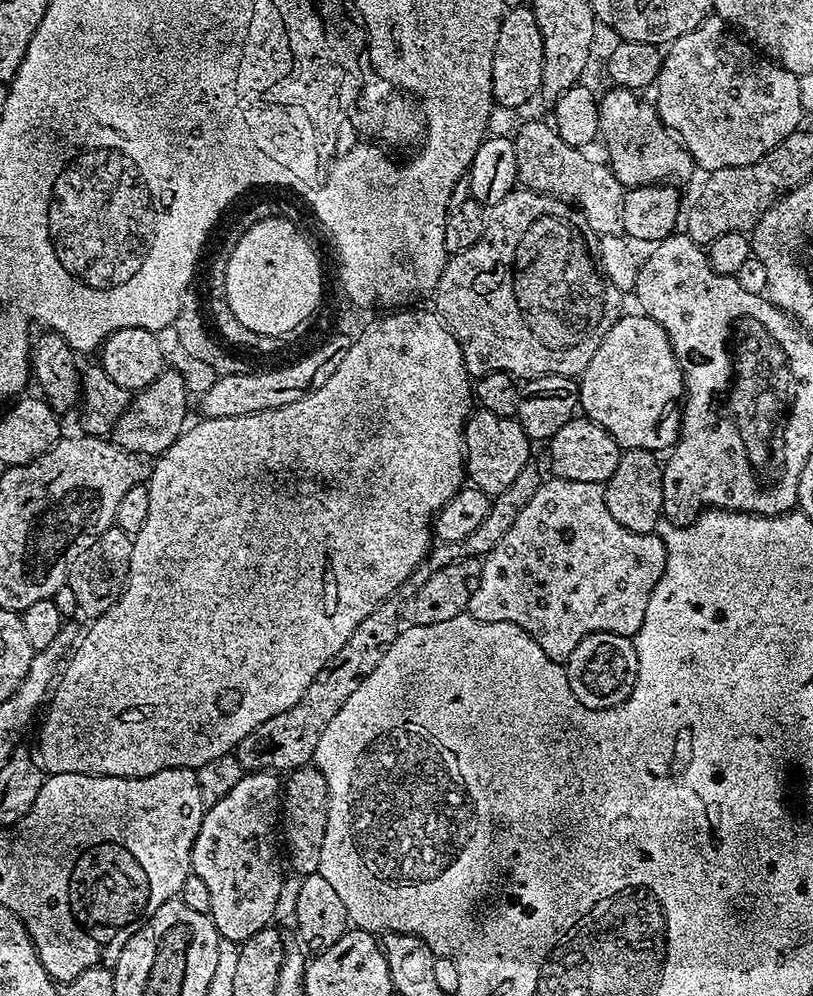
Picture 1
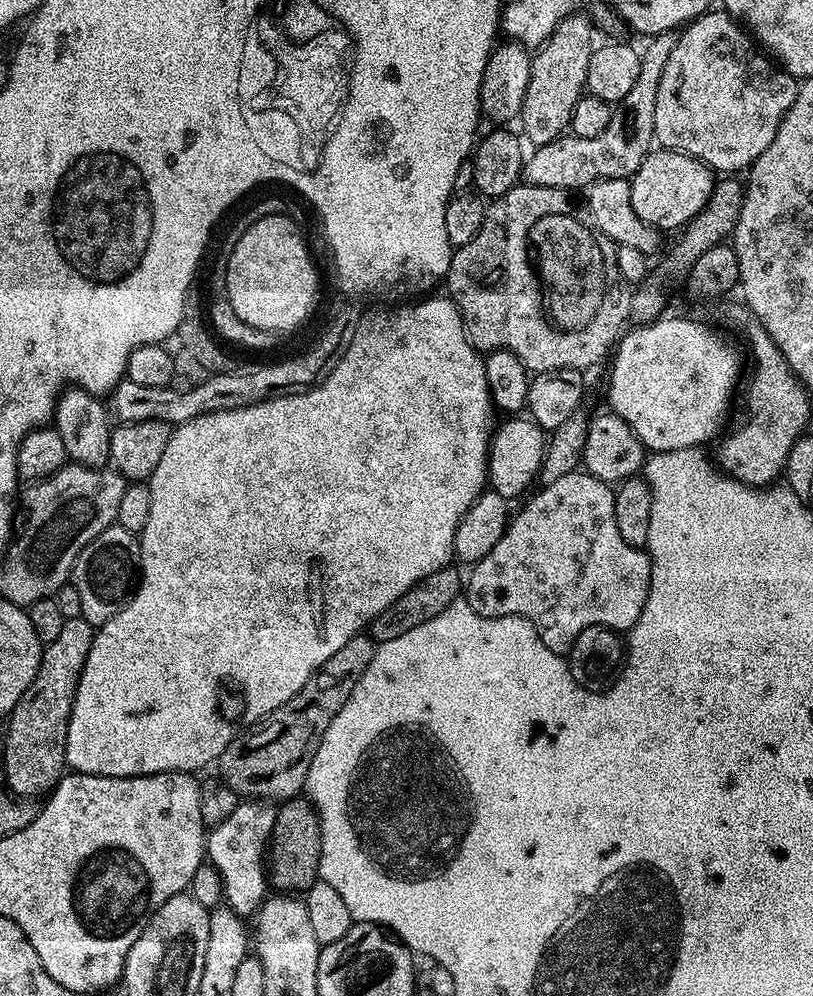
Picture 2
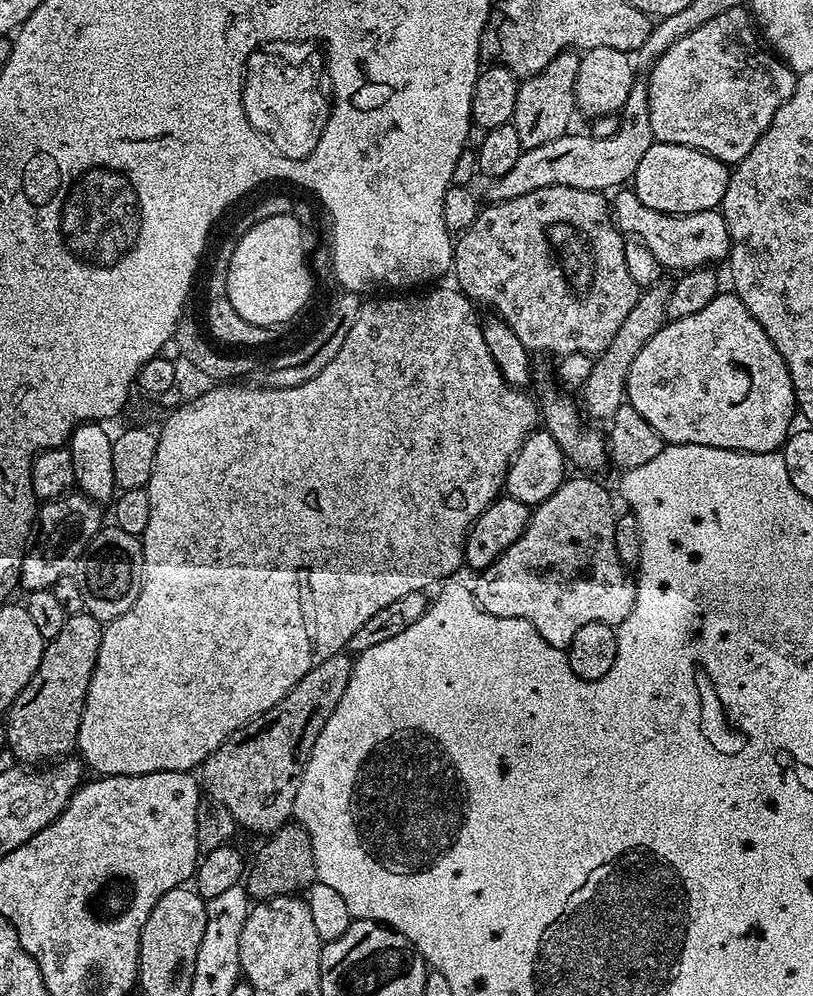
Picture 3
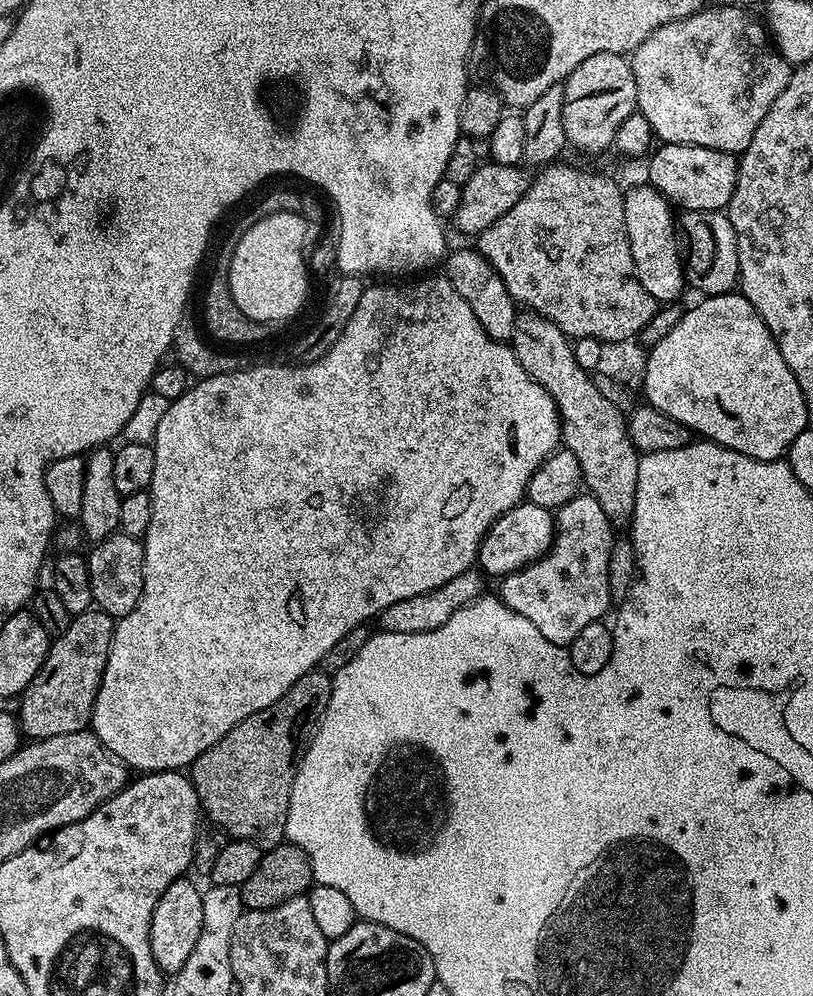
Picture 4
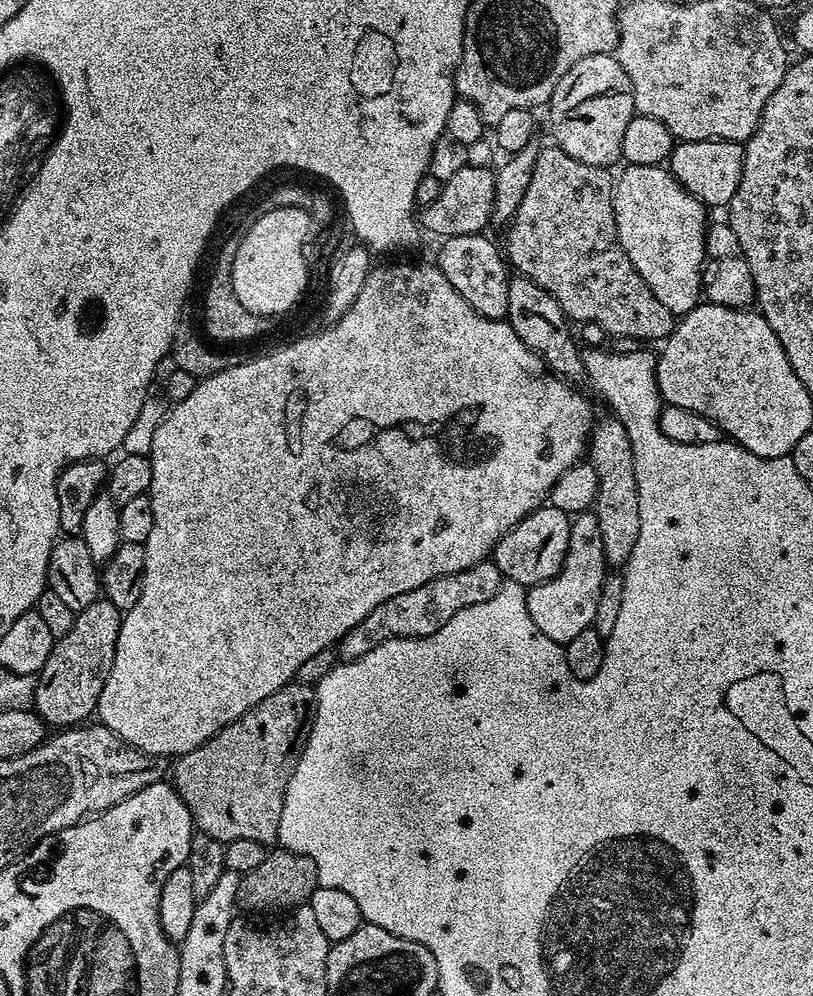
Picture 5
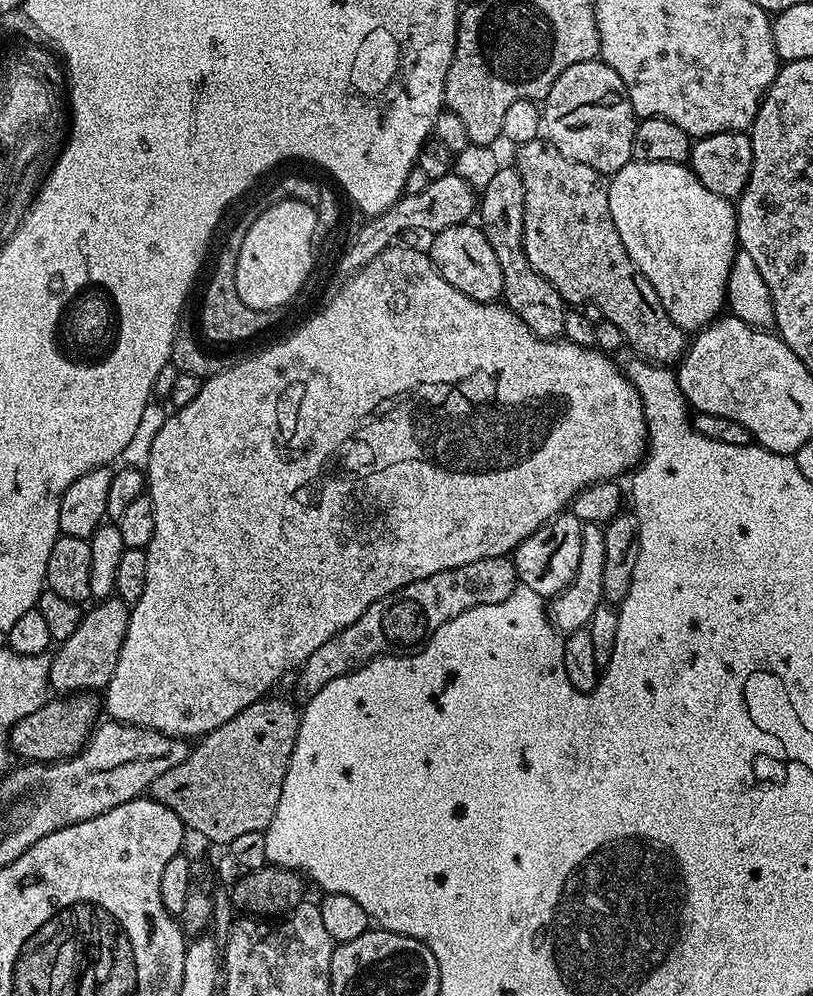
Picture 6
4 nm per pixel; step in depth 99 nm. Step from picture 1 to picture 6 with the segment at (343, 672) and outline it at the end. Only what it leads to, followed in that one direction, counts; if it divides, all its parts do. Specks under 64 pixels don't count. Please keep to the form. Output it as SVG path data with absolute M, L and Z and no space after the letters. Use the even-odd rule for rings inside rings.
M265 698L263 700L255 700L250 706L246 706L246 710L242 710L234 718L230 718L230 722L226 722L222 726L218 726L213 732L208 732L199 737L191 745L187 758L182 762L178 762L178 766L170 766L170 770L166 770L166 774L162 774L158 778L154 778L150 789L151 799L162 802L164 806L170 810L174 810L174 814L178 814L178 818L184 823L185 829L197 832L200 836L205 836L208 840L213 840L216 844L224 844L231 846L234 838L238 838L241 834L254 834L255 832L265 833L268 831L270 822L274 818L274 810L278 810L278 798L282 798L282 782L286 782L286 770L290 766L290 758L294 754L294 746L298 738L298 726L300 725L300 712L288 700L272 700L273 698Z

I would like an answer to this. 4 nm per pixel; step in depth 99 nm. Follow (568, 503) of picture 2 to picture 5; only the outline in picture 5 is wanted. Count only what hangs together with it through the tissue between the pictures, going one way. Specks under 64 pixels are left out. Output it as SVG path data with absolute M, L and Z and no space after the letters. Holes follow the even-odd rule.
M595 511L581 512L572 520L570 546L558 574L527 589L528 616L542 630L546 638L561 646L593 627L598 610L598 594L602 594L602 582L606 575L606 561L602 550L602 530L598 530Z

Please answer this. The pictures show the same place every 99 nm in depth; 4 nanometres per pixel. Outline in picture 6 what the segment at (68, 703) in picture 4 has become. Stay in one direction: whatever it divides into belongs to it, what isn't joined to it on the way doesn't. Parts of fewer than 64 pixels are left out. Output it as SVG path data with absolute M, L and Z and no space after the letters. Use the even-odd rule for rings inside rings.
M113 594L93 603L92 606L89 612L87 609L81 615L78 630L74 630L70 638L59 641L58 647L51 653L52 665L48 675L48 687L53 693L99 693L108 687L114 674L114 666L118 666L118 654L122 654L122 642L126 638L126 630L132 617L130 605Z

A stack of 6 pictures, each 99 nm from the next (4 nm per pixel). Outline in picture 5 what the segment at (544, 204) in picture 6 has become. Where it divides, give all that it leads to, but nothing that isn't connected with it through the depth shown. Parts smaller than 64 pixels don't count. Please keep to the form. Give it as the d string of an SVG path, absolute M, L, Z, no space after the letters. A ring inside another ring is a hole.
M555 146L541 147L538 154L538 162L534 162L534 174L530 174L530 186L526 186L526 196L522 198L522 202L518 206L516 215L512 217L507 225L508 231L508 254L506 250L506 260L509 265L519 275L533 280L542 290L546 290L556 299L558 306L564 311L565 317L569 321L585 320L586 323L596 323L604 332L609 332L609 337L629 336L641 342L647 340L657 340L663 342L668 339L674 327L674 317L670 310L666 310L666 306L662 306L662 302L658 302L658 298L654 298L654 294L646 282L642 282L642 278L634 270L634 266L630 262L630 258L622 250L620 240L616 236L616 219L614 218L614 206L612 205L612 190L614 187L614 176L608 168L599 168L598 166L590 166L586 162L578 162L574 158L570 158L570 154L566 154L561 148Z

